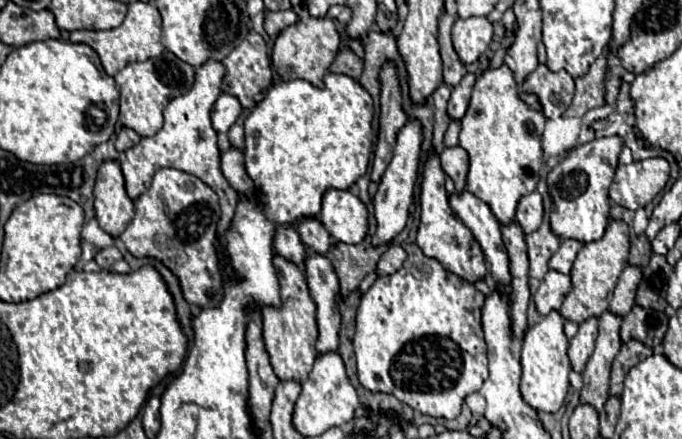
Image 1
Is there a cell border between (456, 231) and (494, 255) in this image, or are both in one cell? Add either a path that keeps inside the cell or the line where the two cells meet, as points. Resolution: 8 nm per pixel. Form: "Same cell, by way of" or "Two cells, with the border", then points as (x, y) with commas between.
Two cells, with the border (450, 194), (448, 202), (453, 213), (471, 230), (473, 237), (479, 242), (483, 250), (489, 276)

